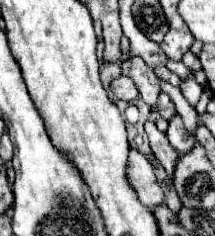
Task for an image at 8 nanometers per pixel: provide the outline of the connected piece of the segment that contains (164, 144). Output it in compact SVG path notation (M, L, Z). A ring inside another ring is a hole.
M147 118L147 122L145 122L145 132L149 136L149 144L151 144L151 150L153 150L155 158L165 168L167 176L173 176L173 170L175 170L175 164L177 164L177 158L179 158L177 150L169 144L167 136L157 130L157 126L151 118Z

